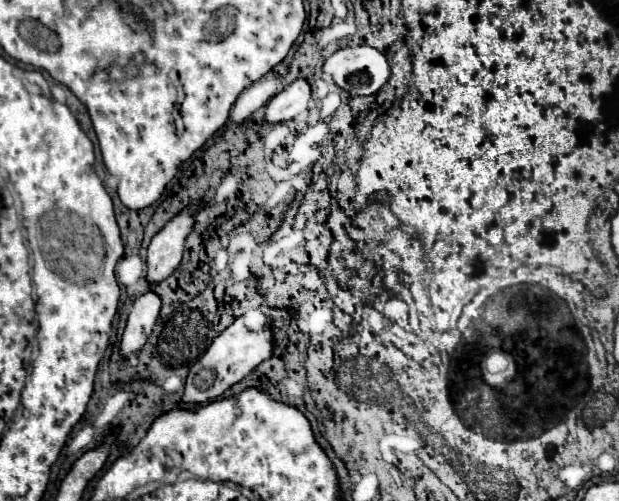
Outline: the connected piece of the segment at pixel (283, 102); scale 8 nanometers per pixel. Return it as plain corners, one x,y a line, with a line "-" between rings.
300,78
300,80
292,82
290,86
286,86
280,94
276,94
268,102
264,120
268,124
294,120
296,116
300,116
300,112
304,112
308,108
308,102
310,102
310,84

